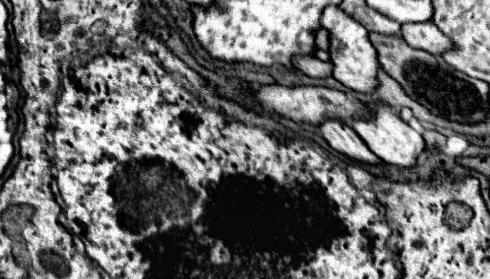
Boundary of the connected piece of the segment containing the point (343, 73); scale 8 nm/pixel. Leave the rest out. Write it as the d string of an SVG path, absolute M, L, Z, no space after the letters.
M328 6L328 10L324 10L324 28L330 30L330 44L332 44L332 64L334 64L334 78L338 82L342 82L346 88L352 88L356 92L362 94L372 94L378 86L378 52L372 46L372 42L368 40L368 32L364 30L364 26L360 26L354 18L348 18L348 14L344 14L338 6Z

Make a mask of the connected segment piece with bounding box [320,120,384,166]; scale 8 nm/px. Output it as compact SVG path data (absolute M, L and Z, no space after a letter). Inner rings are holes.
M328 120L328 122L322 122L320 130L322 130L322 136L326 138L326 142L336 152L348 156L350 160L356 160L356 162L362 162L362 164L368 164L368 166L382 166L384 164L382 158L372 154L368 150L368 146L364 146L364 142L360 142L358 134L348 124Z

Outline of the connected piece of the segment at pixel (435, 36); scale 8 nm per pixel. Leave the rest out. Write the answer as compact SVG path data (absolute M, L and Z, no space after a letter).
M432 20L402 24L402 38L412 48L420 48L430 54L440 54L448 50L448 46L452 46L452 42L448 42L448 38L438 30L438 26Z

